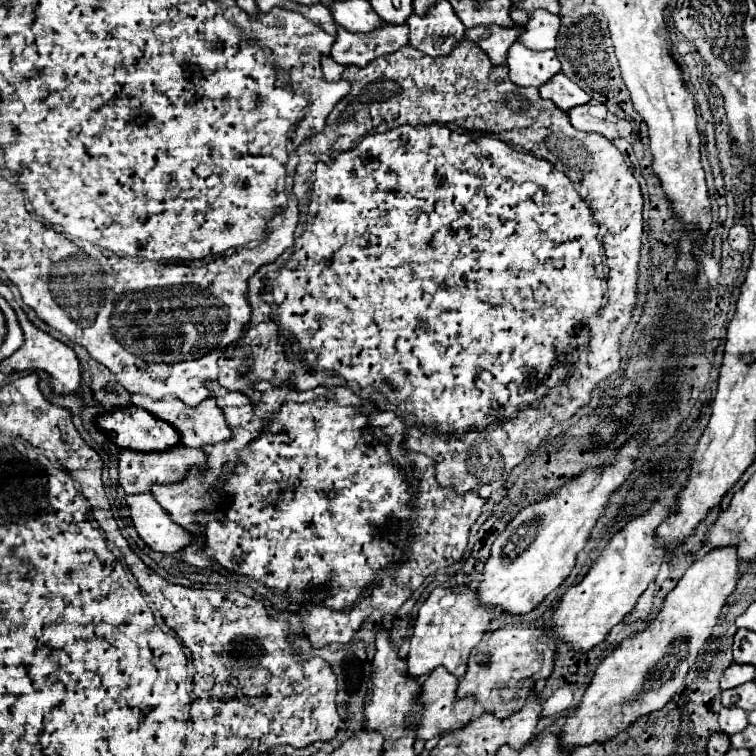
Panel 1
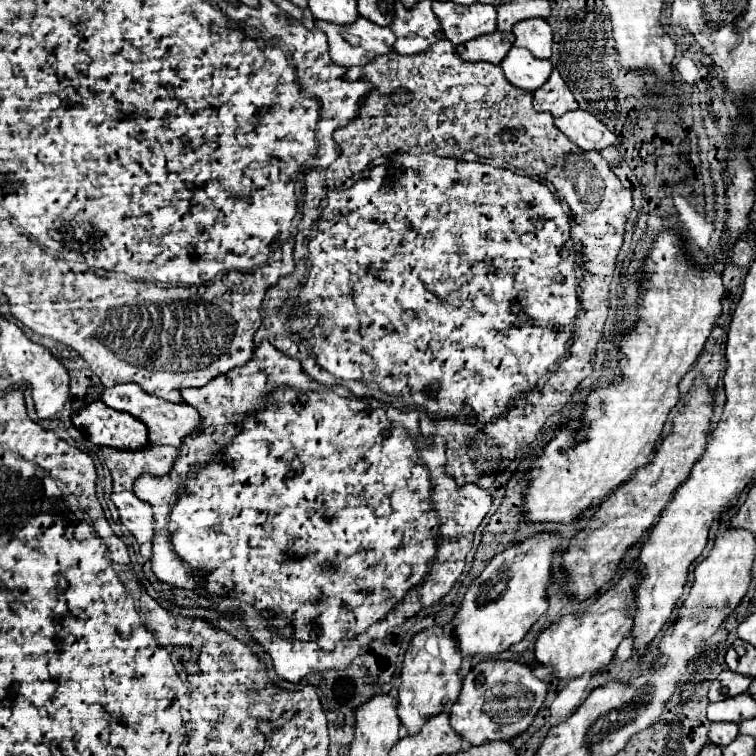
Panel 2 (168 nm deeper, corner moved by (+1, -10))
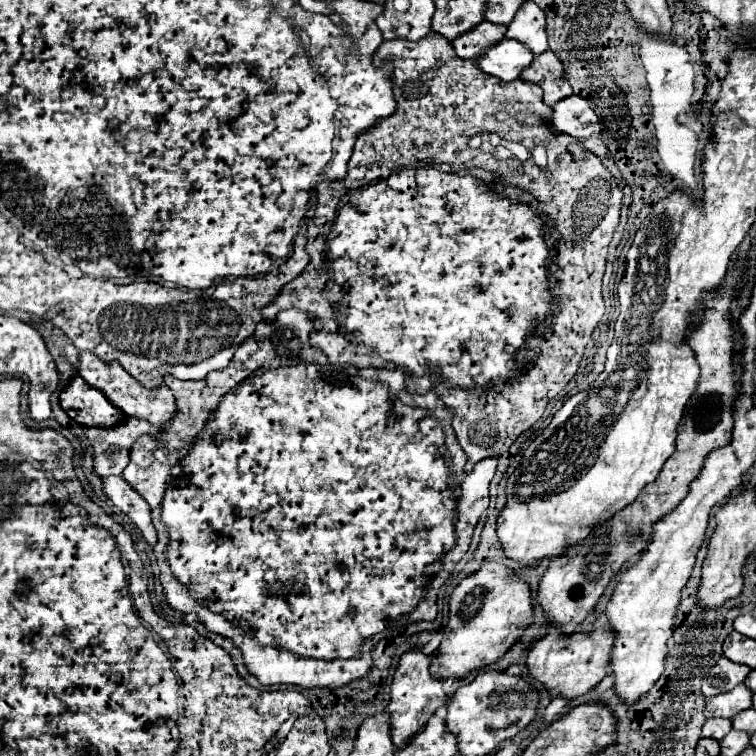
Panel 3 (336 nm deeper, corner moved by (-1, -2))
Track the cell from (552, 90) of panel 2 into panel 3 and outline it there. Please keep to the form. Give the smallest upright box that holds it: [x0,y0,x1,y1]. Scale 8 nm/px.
[519,49,573,107]

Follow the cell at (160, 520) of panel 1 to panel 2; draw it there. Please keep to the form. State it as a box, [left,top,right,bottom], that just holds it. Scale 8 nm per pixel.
[111,491,153,559]

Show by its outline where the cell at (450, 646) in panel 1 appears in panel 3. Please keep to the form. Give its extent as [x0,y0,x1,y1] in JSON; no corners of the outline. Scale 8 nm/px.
[389,649,447,749]

